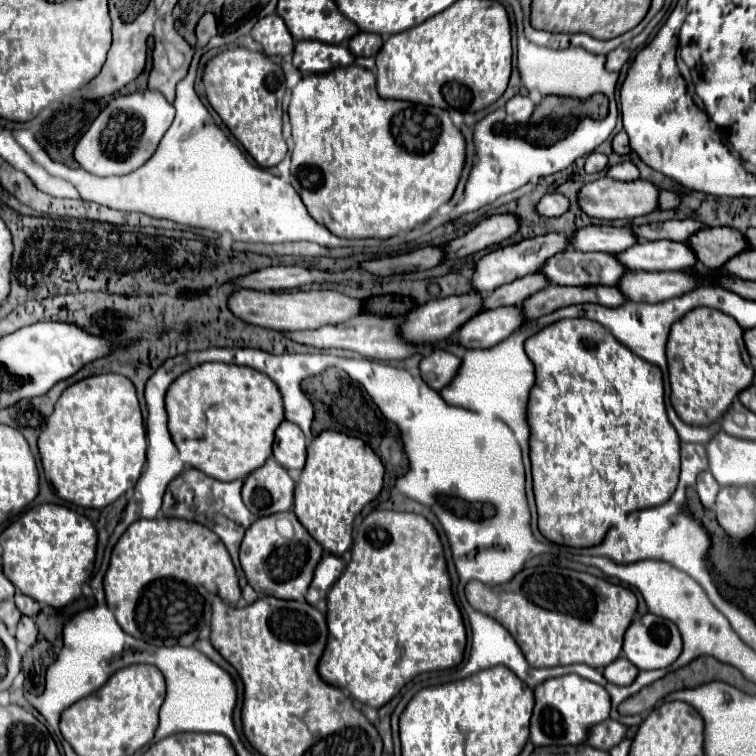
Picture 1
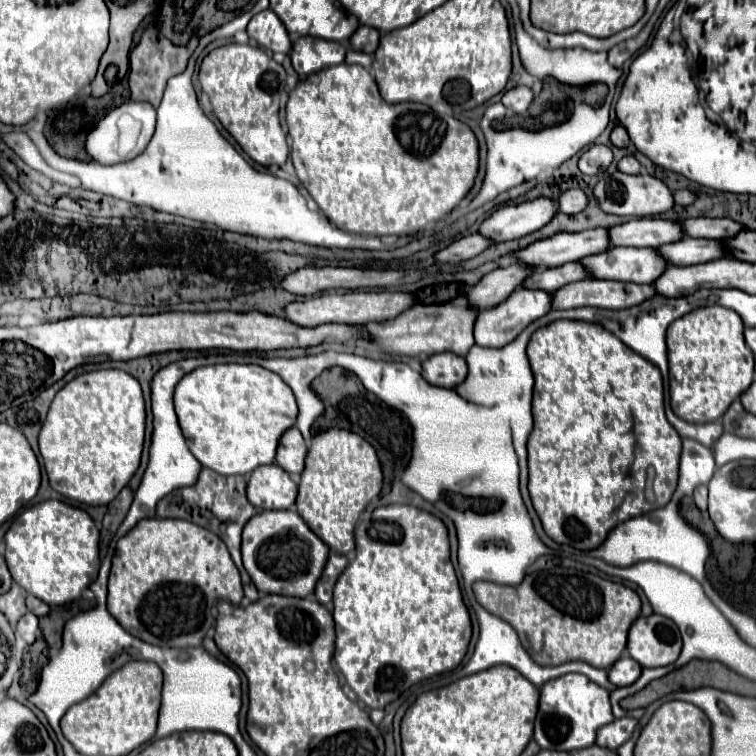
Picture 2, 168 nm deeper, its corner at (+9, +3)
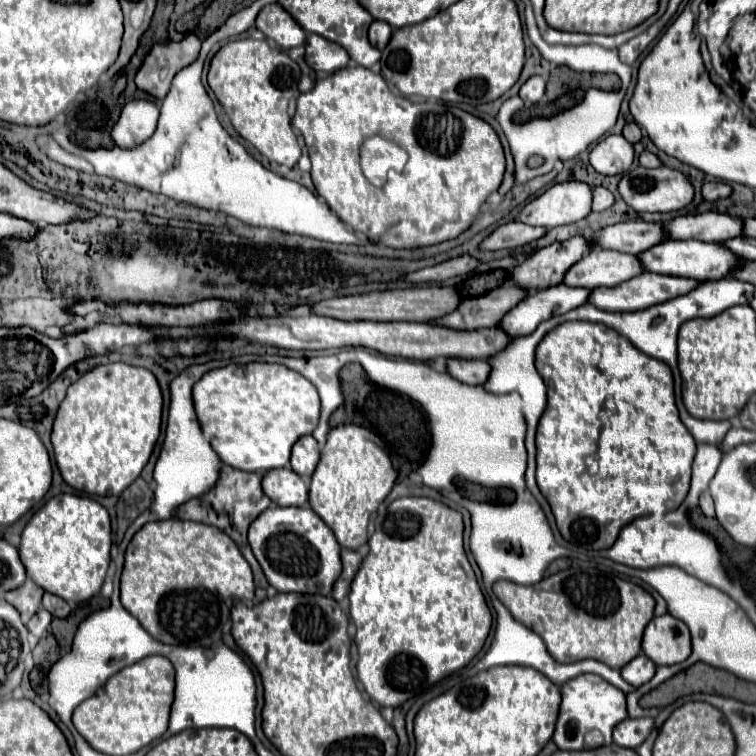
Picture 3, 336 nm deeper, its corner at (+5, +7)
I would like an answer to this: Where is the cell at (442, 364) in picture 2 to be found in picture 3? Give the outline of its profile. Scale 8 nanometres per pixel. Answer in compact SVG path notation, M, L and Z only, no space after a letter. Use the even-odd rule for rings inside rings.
M447 359L447 373L467 385L483 385L489 377L489 363L483 359Z

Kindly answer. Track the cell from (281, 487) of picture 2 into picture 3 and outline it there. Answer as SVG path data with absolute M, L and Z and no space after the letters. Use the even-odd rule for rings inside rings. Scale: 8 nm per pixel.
M289 467L271 469L263 475L263 493L281 507L289 505L305 505L307 503L307 485L305 481L291 471Z

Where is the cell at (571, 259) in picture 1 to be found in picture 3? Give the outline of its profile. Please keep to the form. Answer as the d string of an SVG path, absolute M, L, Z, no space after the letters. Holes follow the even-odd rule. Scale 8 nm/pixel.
M661 241L653 245L651 249L637 255L641 261L643 271L659 273L659 275L675 275L675 277L687 277L687 279L699 279L699 281L715 281L715 279L727 279L729 271L739 267L743 261L739 257L729 255L727 249L723 249L719 243L703 243L703 241Z

